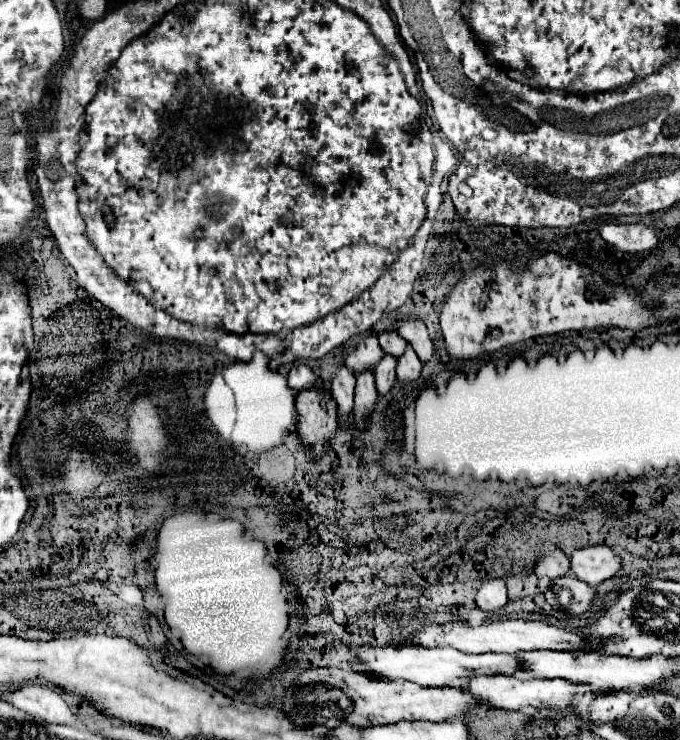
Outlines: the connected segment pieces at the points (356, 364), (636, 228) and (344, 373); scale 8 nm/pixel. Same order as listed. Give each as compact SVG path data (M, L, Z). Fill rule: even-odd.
M364 335L358 341L356 349L346 355L344 363L354 373L360 373L362 369L374 369L374 365L380 361L380 357L384 357L384 351L380 349L380 343L378 343L376 335Z
M604 223L598 227L600 237L612 245L618 251L626 253L642 253L648 249L654 249L658 243L656 233L646 227L646 225L614 225L614 223Z
M346 365L338 367L338 373L332 379L332 397L338 403L338 413L340 413L342 421L352 411L352 405L354 405L354 385L356 385L356 375Z

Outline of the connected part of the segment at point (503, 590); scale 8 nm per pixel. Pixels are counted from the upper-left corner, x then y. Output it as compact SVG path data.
M488 577L482 581L478 593L476 593L476 603L482 611L494 611L502 605L508 603L508 587L502 577Z

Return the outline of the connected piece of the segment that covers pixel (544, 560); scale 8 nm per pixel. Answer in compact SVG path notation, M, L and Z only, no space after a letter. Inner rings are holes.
M554 549L552 553L544 553L544 557L536 557L534 573L538 577L558 579L562 575L568 575L568 571L570 571L570 561L560 549Z

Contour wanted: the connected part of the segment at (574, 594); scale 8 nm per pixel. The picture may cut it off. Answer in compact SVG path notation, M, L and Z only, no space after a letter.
M572 575L562 577L560 581L552 581L548 585L548 589L544 591L546 601L556 611L564 611L570 615L580 615L580 613L588 611L594 595L596 595L596 591L588 583L584 583Z

